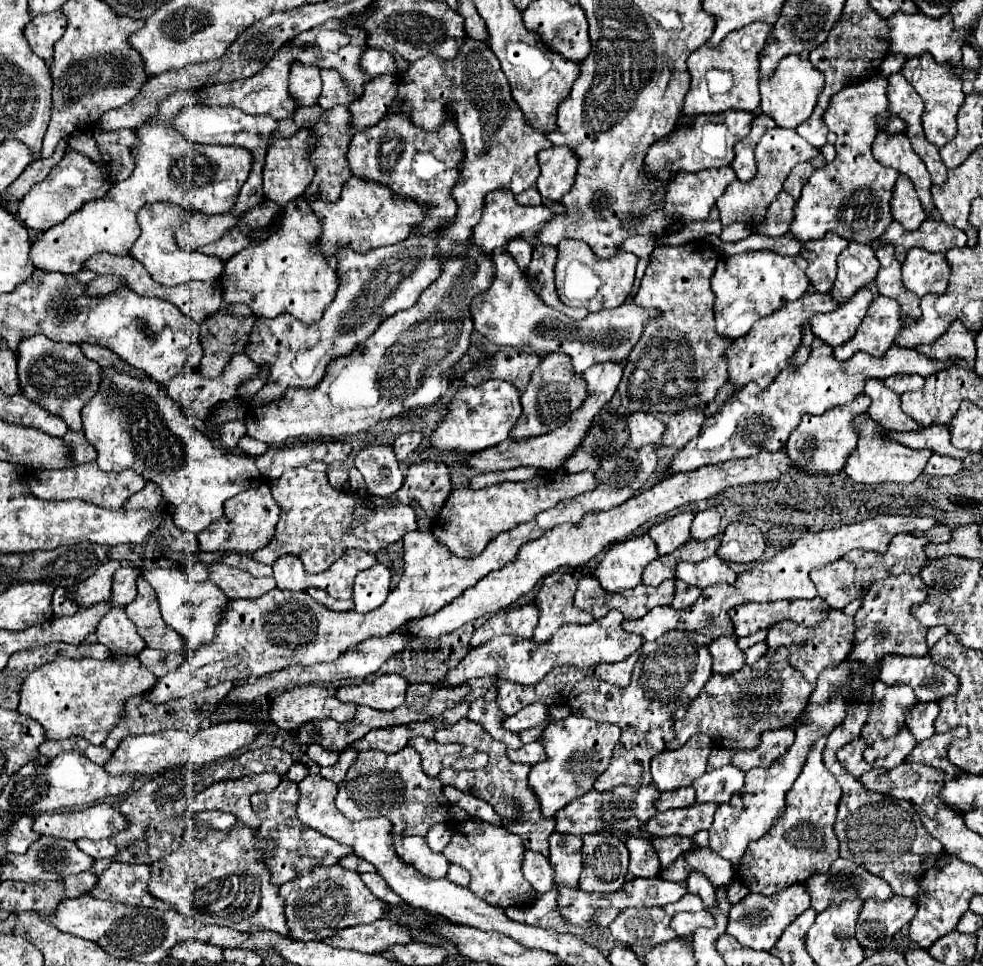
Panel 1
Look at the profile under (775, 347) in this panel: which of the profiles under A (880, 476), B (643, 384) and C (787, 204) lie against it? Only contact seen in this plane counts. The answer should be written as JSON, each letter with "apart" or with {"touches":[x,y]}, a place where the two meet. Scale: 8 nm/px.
{"A":"apart","B":{"touches":[727,361]},"C":"apart"}

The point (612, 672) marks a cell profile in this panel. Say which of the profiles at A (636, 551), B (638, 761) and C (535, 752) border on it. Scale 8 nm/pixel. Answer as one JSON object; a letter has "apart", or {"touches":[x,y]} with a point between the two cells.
{"A":"apart","B":{"touches":[616,684]},"C":"apart"}

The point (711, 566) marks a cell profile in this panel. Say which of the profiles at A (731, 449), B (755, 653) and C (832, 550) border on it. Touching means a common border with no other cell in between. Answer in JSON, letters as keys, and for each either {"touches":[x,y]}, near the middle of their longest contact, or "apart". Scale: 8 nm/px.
{"A":"apart","B":"apart","C":{"touches":[720,582]}}

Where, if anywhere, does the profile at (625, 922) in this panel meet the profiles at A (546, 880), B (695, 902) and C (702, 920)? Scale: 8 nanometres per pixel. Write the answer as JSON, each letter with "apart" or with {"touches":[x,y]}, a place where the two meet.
{"A":"apart","B":{"touches":[666,912]},"C":{"touches":[671,926]}}

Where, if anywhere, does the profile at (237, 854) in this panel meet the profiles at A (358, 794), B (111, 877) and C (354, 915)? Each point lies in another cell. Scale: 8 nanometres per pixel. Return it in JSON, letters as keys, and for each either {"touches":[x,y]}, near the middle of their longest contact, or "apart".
{"A":"apart","B":{"touches":[153,894]},"C":{"touches":[284,910]}}

